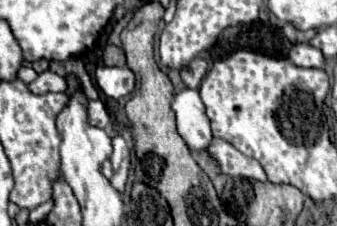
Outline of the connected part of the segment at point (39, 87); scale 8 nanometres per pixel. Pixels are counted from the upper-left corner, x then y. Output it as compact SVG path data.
M46 70L46 72L38 74L38 78L28 84L28 88L34 94L46 94L46 92L66 92L68 84L66 84L66 80L62 76Z

